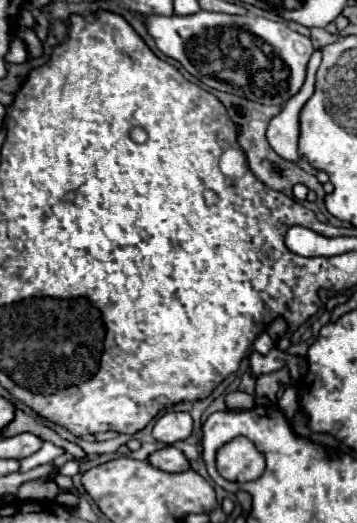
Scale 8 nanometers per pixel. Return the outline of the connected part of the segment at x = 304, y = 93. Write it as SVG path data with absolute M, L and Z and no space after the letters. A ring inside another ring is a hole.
M316 50L308 62L306 68L306 80L304 86L300 88L300 92L296 96L292 96L280 114L276 114L270 124L268 124L268 132L266 132L266 140L272 146L272 150L288 160L288 162L296 162L298 156L298 136L300 136L300 126L298 126L298 114L302 110L302 106L306 104L306 100L314 94L314 74L320 66L322 54L320 50Z

